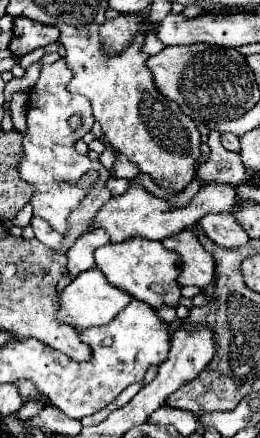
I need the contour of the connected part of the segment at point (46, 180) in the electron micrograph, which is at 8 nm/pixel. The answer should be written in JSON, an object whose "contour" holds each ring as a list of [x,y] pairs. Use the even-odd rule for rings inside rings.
{"contour":[[[58,59],[52,65],[42,67],[40,79],[32,89],[32,101],[28,103],[28,133],[24,135],[24,157],[19,165],[19,173],[24,181],[32,183],[36,187],[30,203],[34,205],[34,215],[48,221],[58,233],[66,233],[66,219],[72,209],[78,207],[78,203],[88,193],[84,187],[80,187],[76,181],[90,169],[96,169],[100,173],[100,179],[96,185],[106,185],[110,179],[108,169],[100,161],[90,161],[84,155],[78,155],[74,151],[74,141],[82,139],[94,123],[90,101],[74,95],[66,89],[70,83],[70,69],[62,59]],[[80,115],[82,125],[78,129],[70,127],[70,117]]]}

